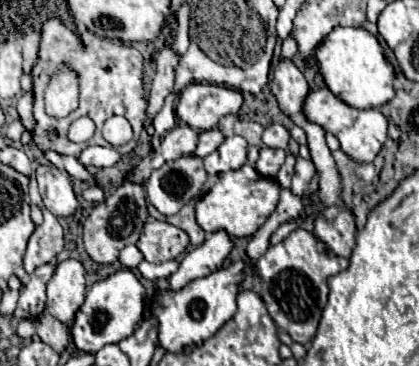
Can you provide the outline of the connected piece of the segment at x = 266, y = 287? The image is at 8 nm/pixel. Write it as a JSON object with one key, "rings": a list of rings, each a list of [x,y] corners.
{"rings":[[[302,228],[288,234],[280,244],[268,248],[258,258],[256,268],[258,276],[262,278],[260,296],[276,326],[286,330],[294,342],[306,346],[316,336],[322,310],[326,308],[328,300],[326,280],[342,270],[342,262],[346,260],[338,256],[328,256],[324,252],[324,246],[318,240],[314,240],[314,234]]]}

